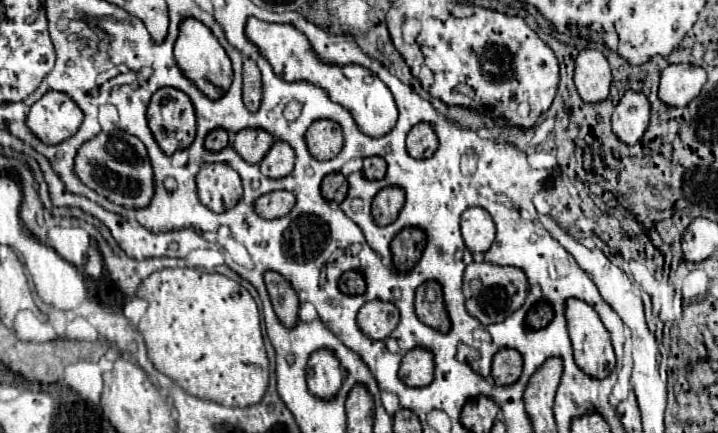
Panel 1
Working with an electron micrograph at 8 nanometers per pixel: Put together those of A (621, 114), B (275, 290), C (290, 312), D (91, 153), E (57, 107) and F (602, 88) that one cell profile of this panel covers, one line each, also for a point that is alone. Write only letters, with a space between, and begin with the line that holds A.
A
B C
D
E
F

